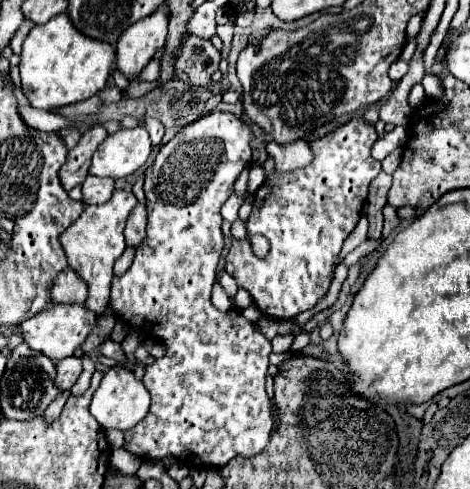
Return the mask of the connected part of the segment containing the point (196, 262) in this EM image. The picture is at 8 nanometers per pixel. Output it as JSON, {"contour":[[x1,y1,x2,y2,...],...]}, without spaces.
{"contour":[[211,111,207,115,203,115,201,119,185,125,169,143,165,143,161,147,161,155,157,153,155,161,147,167,145,171,145,197,147,197,147,213,149,213,149,223,147,223,147,237,141,243,141,247,137,247,135,251,135,259,131,263,131,267,127,269,125,275,121,277,113,277,111,283,111,305,115,309,115,313,127,321,129,325,133,325,135,329,141,329,157,339,161,339,167,347,165,359,155,361,153,365,145,367,145,375,143,375,143,385,147,387,147,391,151,393,151,409,149,415,137,423,137,427,129,429,125,433,125,449,137,457,143,459,163,459,165,455,175,455,179,461,187,463,187,465,213,465,213,467,223,467,225,463,229,463,235,455,245,455,245,457,253,457,257,453,261,453,265,449,265,445,269,443,271,431,273,431,273,419,271,419,271,399,265,391,265,375,267,375,267,365,269,365,269,355,271,355,271,341,265,339,257,327,253,323,249,323,241,311,231,309,231,311,217,311,211,303,211,287,217,281,217,263,219,263,219,255,223,251,223,235,221,235,221,223,223,217,219,213,219,209,223,207,223,203,229,199,229,195,233,193,233,185,237,181,237,177,241,175,241,171,245,167,251,165,253,161,253,147,251,141,255,139,251,127,241,121,237,115,233,113,225,113,225,111]]}

